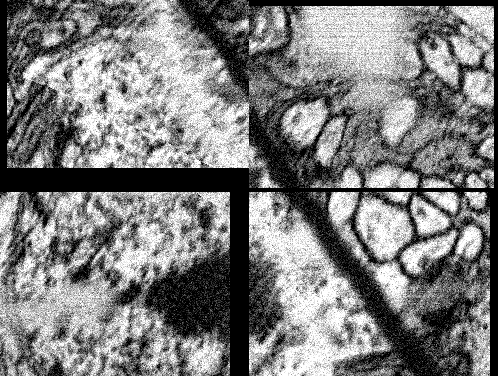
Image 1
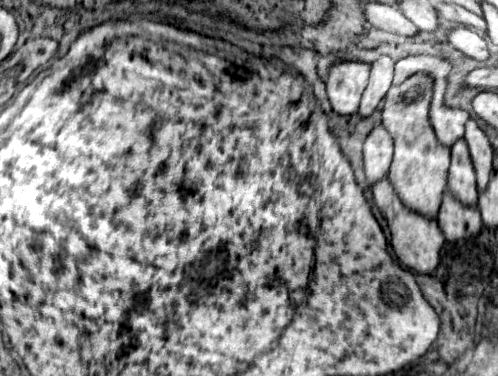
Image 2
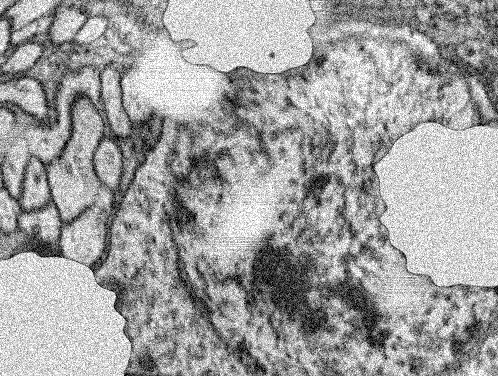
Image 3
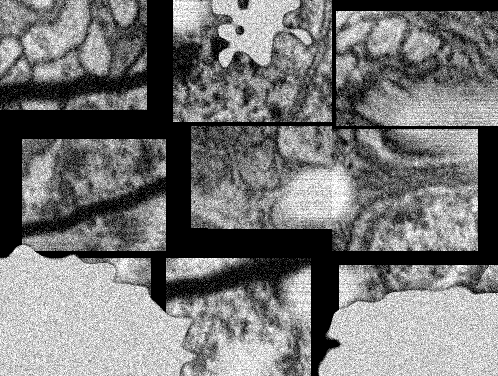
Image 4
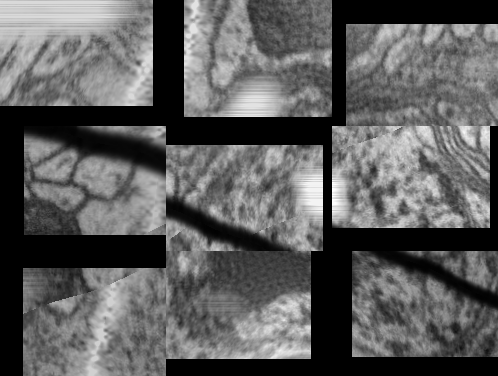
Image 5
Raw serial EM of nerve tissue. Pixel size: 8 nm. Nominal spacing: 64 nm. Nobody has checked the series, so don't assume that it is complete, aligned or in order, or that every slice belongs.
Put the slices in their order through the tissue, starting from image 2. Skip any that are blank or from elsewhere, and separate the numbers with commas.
2, 3, 4, 1, 5

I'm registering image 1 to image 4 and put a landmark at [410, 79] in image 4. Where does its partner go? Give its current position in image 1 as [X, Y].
[407, 80]

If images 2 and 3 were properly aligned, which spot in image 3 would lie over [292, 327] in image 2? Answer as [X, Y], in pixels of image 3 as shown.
[209, 330]

